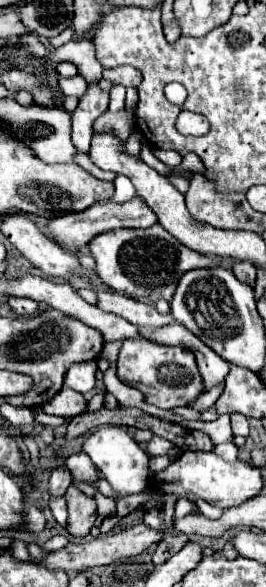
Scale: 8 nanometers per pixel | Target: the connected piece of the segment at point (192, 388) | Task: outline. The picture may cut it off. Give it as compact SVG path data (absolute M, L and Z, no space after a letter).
M123 342L117 368L119 378L125 384L145 384L153 388L163 388L163 408L187 406L203 392L195 356L191 350L185 350L181 346L161 346L153 342Z

